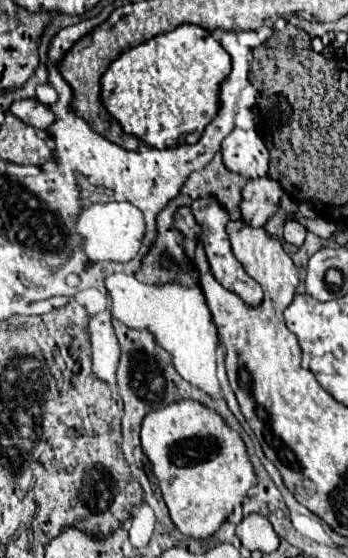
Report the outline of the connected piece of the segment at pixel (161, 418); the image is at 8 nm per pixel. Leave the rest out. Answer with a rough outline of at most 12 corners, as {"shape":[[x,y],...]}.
{"shape":[[184,399],[142,449],[170,517],[210,537],[256,475],[240,435]]}

